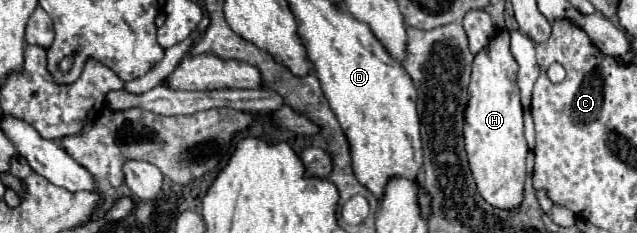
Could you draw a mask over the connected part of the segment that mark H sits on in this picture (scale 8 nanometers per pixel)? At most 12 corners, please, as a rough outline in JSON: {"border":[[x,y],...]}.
{"border":[[509,32],[473,60],[465,150],[477,190],[517,212],[527,142]]}

